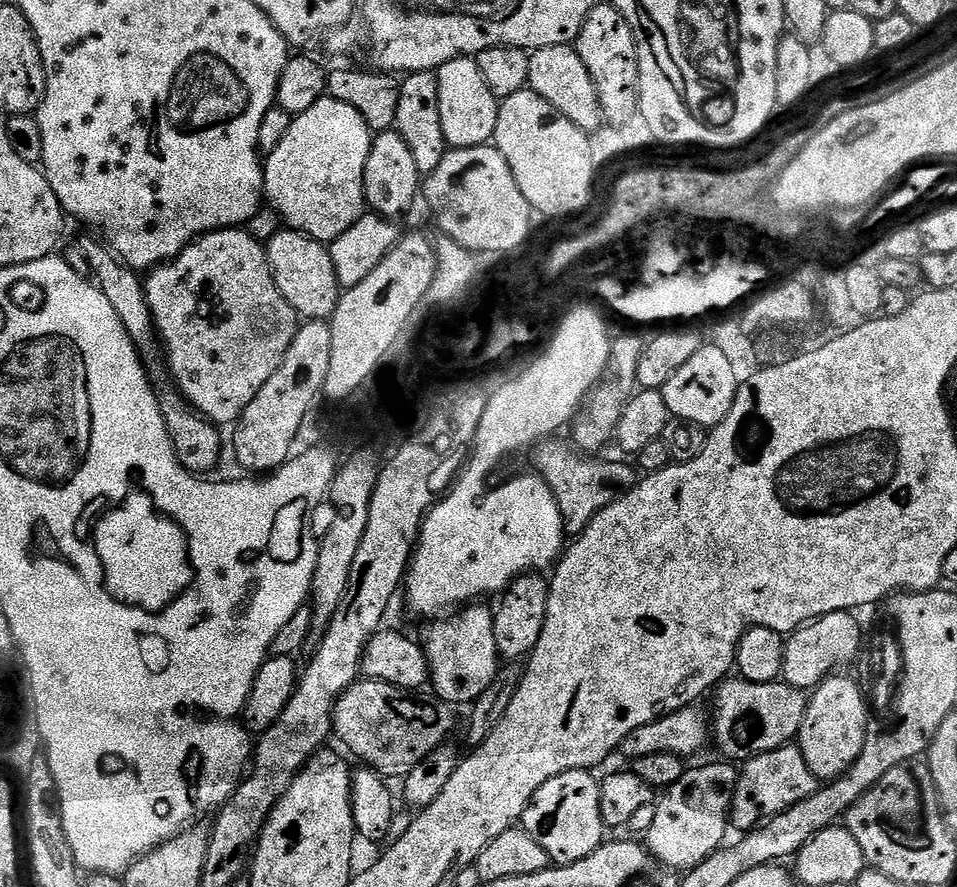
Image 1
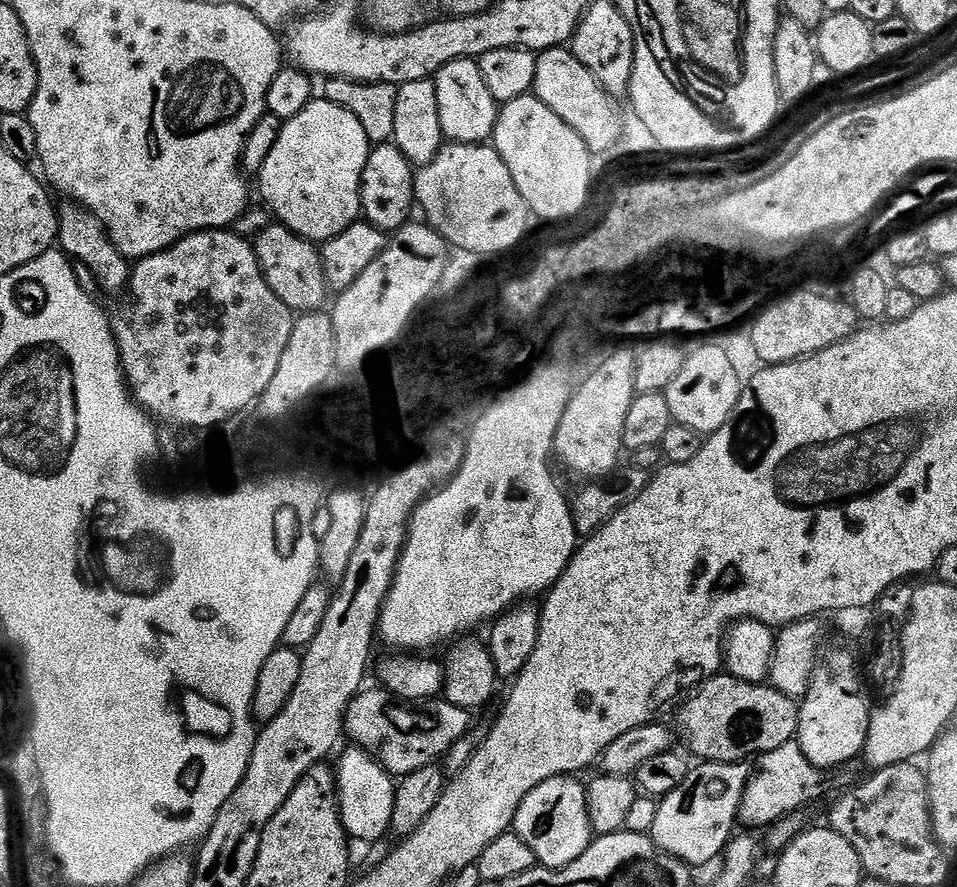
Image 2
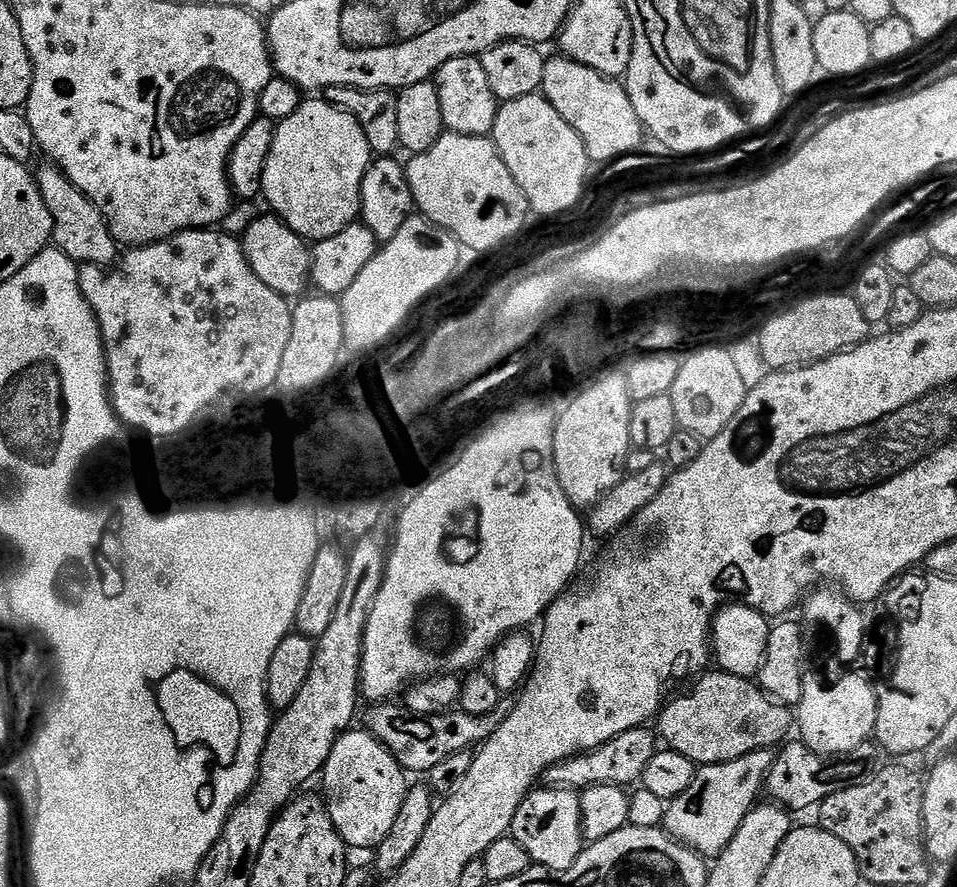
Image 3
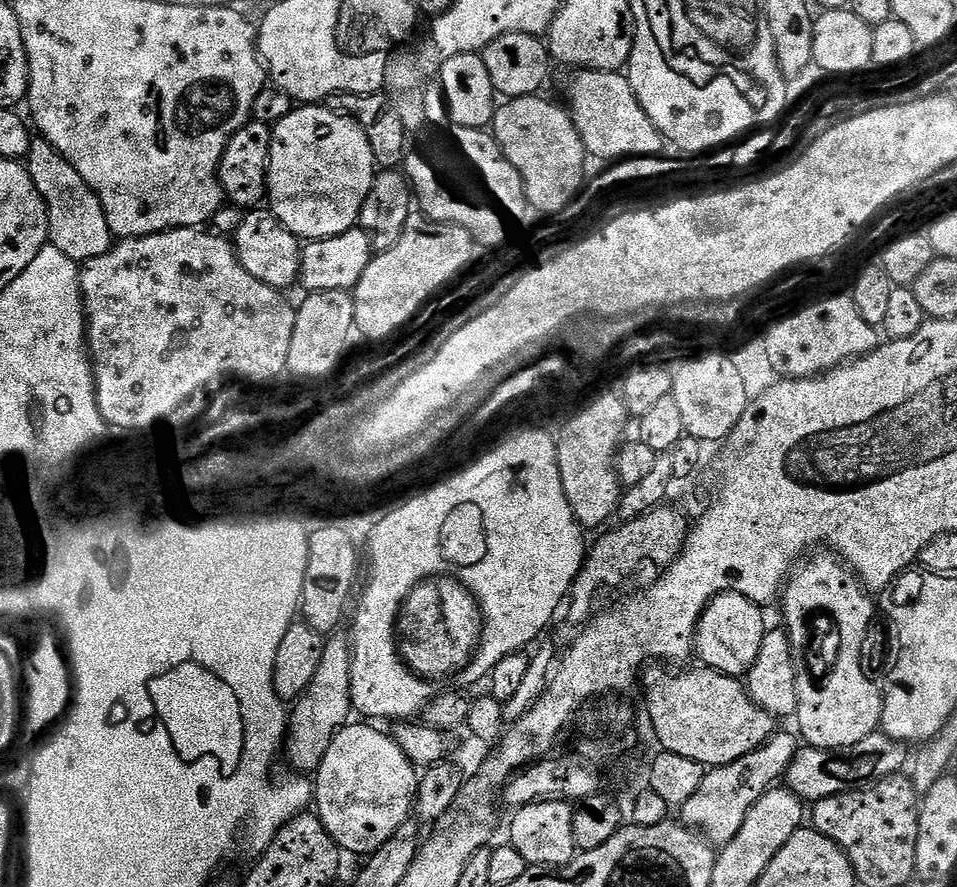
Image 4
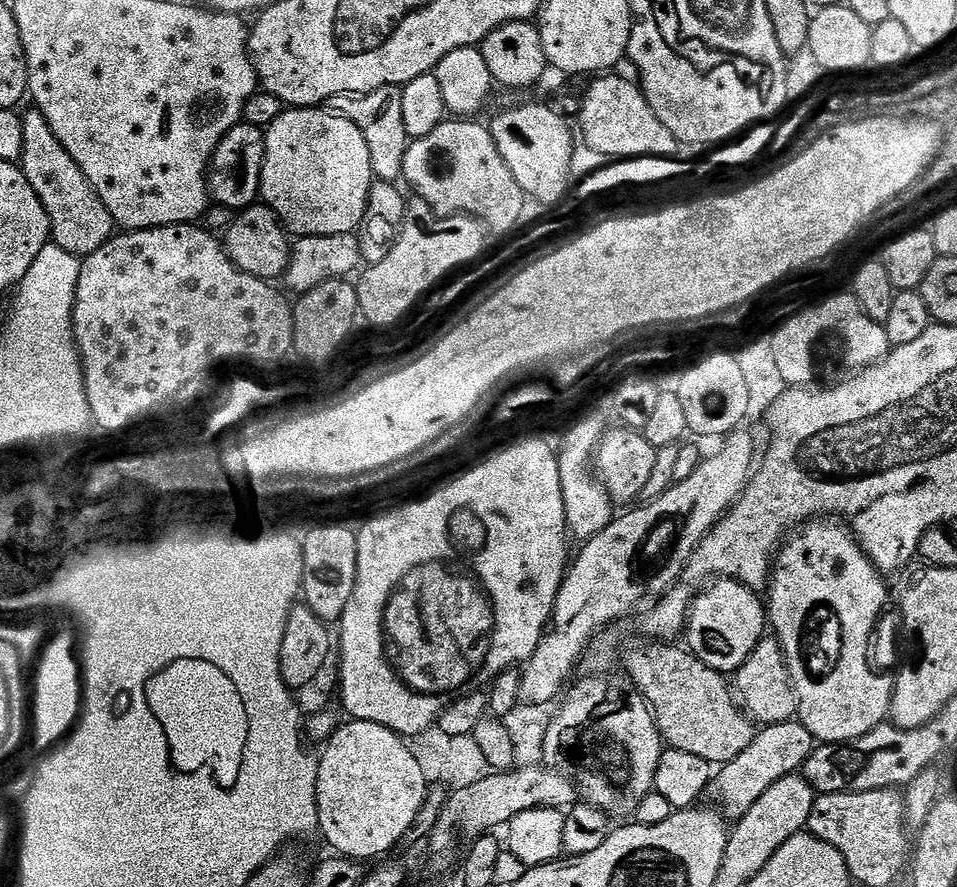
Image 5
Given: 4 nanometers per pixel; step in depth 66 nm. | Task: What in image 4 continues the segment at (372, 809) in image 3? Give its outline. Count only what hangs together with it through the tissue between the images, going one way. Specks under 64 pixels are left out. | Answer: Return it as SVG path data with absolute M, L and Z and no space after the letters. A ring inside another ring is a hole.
M349 722L340 729L316 769L314 812L337 848L364 858L378 851L382 842L413 815L418 768L387 731L379 732L379 727L371 723L360 723L364 724Z

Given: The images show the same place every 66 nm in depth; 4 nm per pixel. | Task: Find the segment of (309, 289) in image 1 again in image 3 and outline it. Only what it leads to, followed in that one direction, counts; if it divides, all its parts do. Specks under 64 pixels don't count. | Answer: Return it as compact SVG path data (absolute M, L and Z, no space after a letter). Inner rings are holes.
M257 215L256 221L252 223L250 230L246 230L246 234L242 238L246 258L250 262L254 274L258 274L258 278L262 278L262 282L266 282L266 286L270 286L270 290L274 290L279 296L285 298L303 297L309 291L312 279L312 253L309 241L298 235L294 230L290 230L290 226L286 226L284 221L275 215L267 215Z

